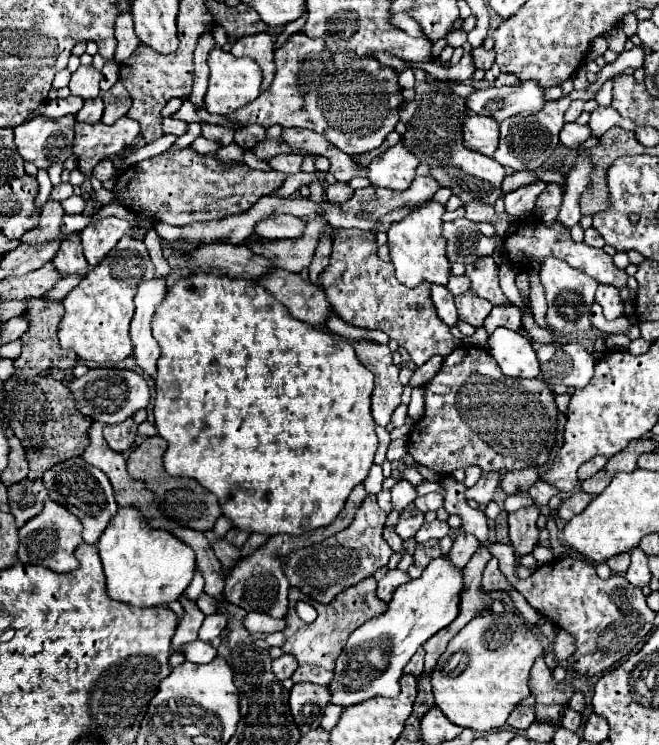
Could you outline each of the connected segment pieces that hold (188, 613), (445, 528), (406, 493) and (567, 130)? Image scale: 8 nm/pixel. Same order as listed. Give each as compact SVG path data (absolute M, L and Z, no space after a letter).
M182 594L182 598L178 598L178 602L180 602L182 608L184 608L184 616L180 618L178 628L176 628L176 634L174 634L174 638L172 638L172 646L174 646L176 650L180 650L182 644L194 642L194 640L198 638L198 630L200 630L204 618L206 618L206 616L200 612L200 608L196 606L196 602L190 600L190 598L186 598L184 594Z
M434 520L434 522L426 522L418 532L416 532L416 536L414 536L414 540L416 542L426 542L426 540L430 540L430 538L436 538L436 540L440 540L440 538L444 538L446 534L450 532L450 526L448 526L448 522L440 522L440 520Z
M398 480L396 486L392 488L392 508L402 512L408 504L412 504L416 498L416 488L406 482L406 480Z
M564 122L562 130L560 130L560 142L566 148L578 148L588 138L590 138L590 128L588 126L580 126L576 122Z

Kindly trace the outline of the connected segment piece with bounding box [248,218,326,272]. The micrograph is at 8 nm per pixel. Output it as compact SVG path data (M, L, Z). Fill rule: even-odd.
M312 218L304 228L304 236L290 240L274 240L274 242L268 240L254 242L248 244L248 248L272 260L278 268L284 268L288 272L300 272L310 266L318 246L318 238L322 236L324 230L326 230L326 222L320 218Z

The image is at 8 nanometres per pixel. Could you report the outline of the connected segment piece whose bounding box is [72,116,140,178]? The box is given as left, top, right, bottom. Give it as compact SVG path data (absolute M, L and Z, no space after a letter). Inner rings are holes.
M122 116L112 126L106 126L102 122L98 124L76 122L72 152L78 156L78 168L86 178L90 178L92 168L100 160L116 156L124 148L132 146L138 134L140 134L138 122L130 120L128 116Z

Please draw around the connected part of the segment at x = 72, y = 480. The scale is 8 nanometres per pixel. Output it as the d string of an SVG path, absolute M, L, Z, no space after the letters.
M72 458L68 462L56 464L54 468L50 468L48 472L44 472L42 482L48 490L48 496L66 506L72 514L78 514L78 518L84 524L82 530L82 538L86 544L96 544L100 534L104 532L104 528L108 526L108 522L114 518L118 504L114 500L114 492L112 492L112 484L108 480L108 476L102 470L96 470L94 466L86 464L82 458Z

